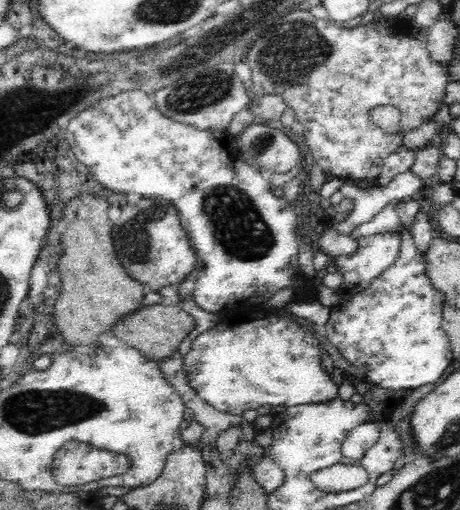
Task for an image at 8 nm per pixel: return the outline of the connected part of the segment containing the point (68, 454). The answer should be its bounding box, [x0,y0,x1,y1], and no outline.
[51,439,129,486]

